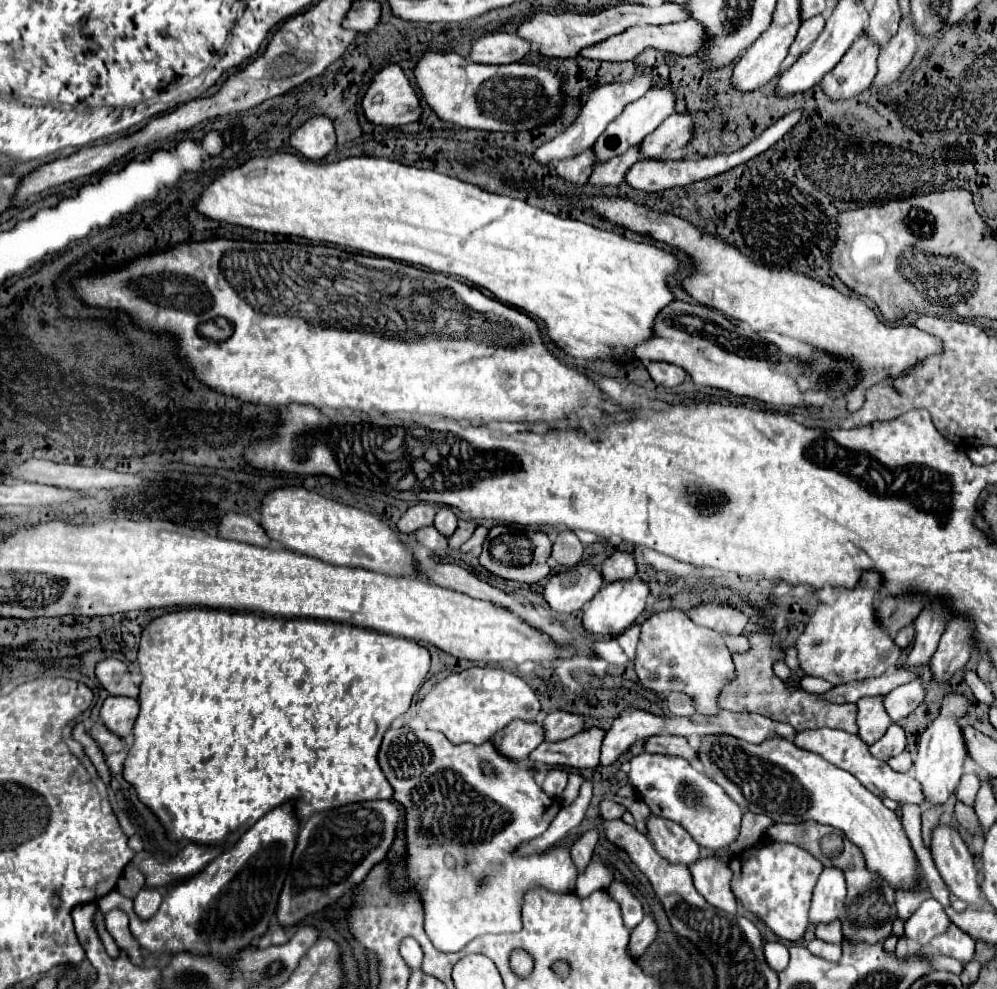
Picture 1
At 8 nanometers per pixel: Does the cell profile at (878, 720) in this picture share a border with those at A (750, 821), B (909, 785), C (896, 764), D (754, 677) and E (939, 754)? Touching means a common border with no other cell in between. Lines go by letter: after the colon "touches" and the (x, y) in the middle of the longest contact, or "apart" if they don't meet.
A: apart
B: touches (862, 740)
C: apart
D: touches (856, 717)
E: apart

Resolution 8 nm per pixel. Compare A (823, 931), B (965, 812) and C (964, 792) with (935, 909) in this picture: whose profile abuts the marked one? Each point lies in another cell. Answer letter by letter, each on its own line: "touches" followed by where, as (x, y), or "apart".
A: apart
B: apart
C: apart

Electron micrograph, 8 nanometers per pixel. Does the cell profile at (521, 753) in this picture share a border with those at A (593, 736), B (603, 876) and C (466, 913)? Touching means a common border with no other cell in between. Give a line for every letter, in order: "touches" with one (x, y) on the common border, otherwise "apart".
A: touches (533, 750)
B: apart
C: touches (504, 756)

